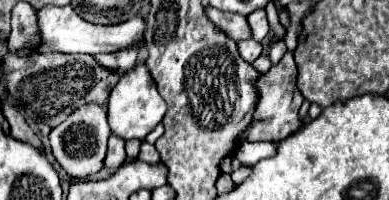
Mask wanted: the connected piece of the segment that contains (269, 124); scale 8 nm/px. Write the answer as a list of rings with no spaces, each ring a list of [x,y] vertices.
[[[286,52],[278,64],[274,64],[266,74],[262,72],[258,76],[256,92],[260,92],[260,100],[256,104],[256,120],[252,120],[252,124],[248,124],[248,128],[244,130],[244,136],[240,136],[240,142],[242,140],[280,142],[280,140],[288,138],[290,134],[294,134],[304,124],[304,120],[300,120],[300,116],[298,116],[304,96],[296,88],[296,74],[298,72],[296,72],[296,64],[294,64],[294,56],[292,56],[292,52]]]

